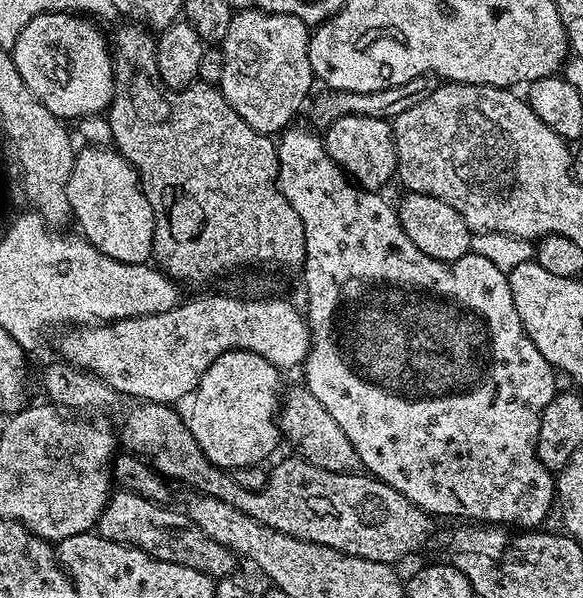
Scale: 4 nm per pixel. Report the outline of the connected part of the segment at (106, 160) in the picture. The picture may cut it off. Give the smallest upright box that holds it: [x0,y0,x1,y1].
[67,145,153,263]

